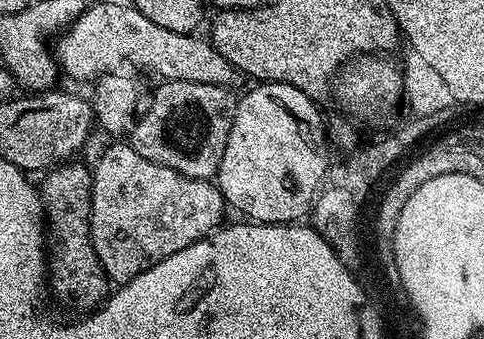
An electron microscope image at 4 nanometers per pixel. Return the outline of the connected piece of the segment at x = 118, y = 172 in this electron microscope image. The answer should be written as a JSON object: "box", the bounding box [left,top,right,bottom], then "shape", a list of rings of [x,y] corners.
{"box":[90,143,226,286],"shape":[[[130,143],[112,145],[90,169],[92,175],[92,198],[90,199],[90,235],[94,255],[98,255],[98,263],[102,263],[104,273],[109,282],[117,286],[130,283],[138,275],[142,275],[154,263],[162,263],[162,259],[170,259],[182,247],[190,247],[190,243],[198,243],[203,237],[209,237],[214,230],[225,224],[224,209],[226,202],[220,193],[219,185],[202,177],[187,177],[170,167],[162,167],[150,163],[150,159],[142,159],[138,151]]]}

